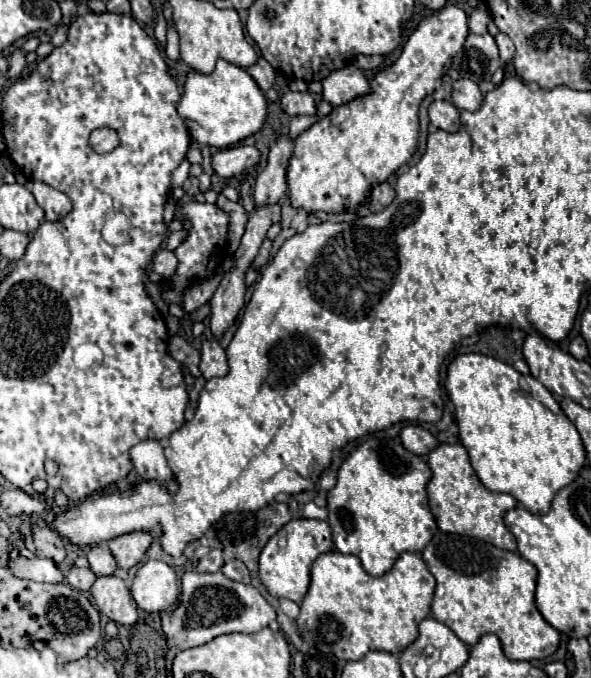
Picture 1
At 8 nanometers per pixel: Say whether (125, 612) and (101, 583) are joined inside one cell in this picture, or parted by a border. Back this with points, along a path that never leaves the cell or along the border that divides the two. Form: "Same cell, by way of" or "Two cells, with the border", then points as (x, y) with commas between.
Same cell, by way of (126, 607)

